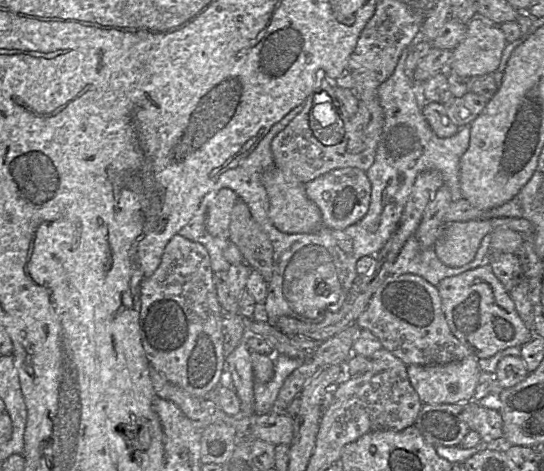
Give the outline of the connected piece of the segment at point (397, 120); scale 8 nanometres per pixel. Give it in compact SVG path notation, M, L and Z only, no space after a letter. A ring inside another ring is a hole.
M406 49L400 56L398 64L393 74L385 80L377 90L377 100L383 110L384 125L376 150L373 164L366 171L371 184L370 205L366 215L357 223L343 229L331 230L322 228L313 233L286 234L280 232L270 221L269 199L267 191L262 183L262 175L265 171L274 167L271 152L271 142L273 138L282 131L288 123L303 109L303 103L296 109L288 112L280 121L274 124L267 134L261 139L253 151L235 167L223 172L216 181L213 188L203 197L197 211L178 234L182 237L202 244L210 257L212 270L228 271L231 264L224 258L223 252L228 245L228 239L211 236L205 229L205 217L209 204L217 193L228 188L234 191L239 200L242 200L249 208L253 219L267 234L273 246L273 275L268 284L268 294L264 305L268 314L268 323L274 327L278 318L282 316L294 318L302 322L315 322L321 319L328 311L338 310L344 303L354 280L358 276L356 264L358 260L365 256L374 256L390 240L392 234L397 229L404 207L412 191L413 184L418 174L423 171L435 169L442 174L444 184L449 188L452 201L463 198L460 186L460 159L468 148L470 140L469 124L459 128L458 132L450 137L438 137L429 126L422 113L423 102L417 92L416 84L405 74L405 61L409 50Z

